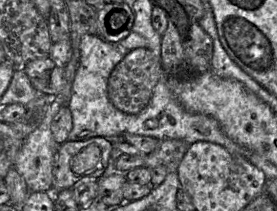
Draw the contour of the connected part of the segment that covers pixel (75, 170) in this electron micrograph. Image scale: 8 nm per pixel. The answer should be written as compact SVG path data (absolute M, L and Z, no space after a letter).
M93 137L66 141L58 146L53 167L52 193L72 188L77 182L92 182L109 172L115 151L110 139Z

